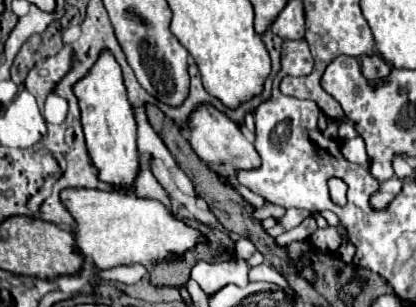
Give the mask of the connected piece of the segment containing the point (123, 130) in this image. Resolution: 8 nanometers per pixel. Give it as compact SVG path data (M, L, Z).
M103 51L91 73L75 85L75 95L81 107L81 125L87 141L87 151L93 165L99 169L99 179L115 187L133 189L133 179L139 171L137 121L127 99L121 67L109 51Z

